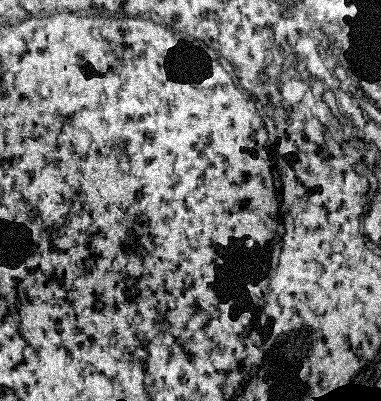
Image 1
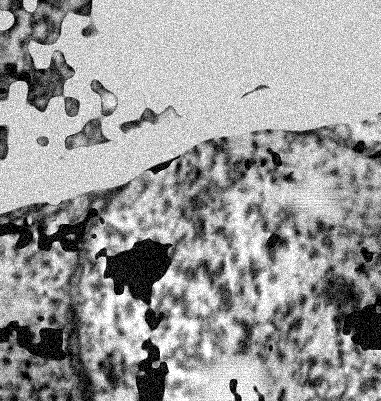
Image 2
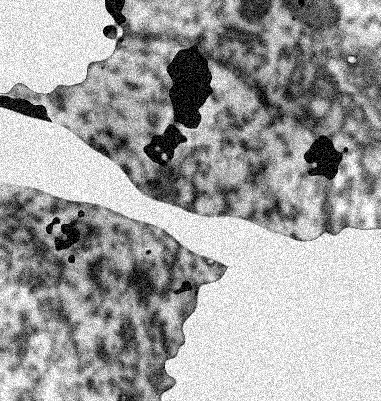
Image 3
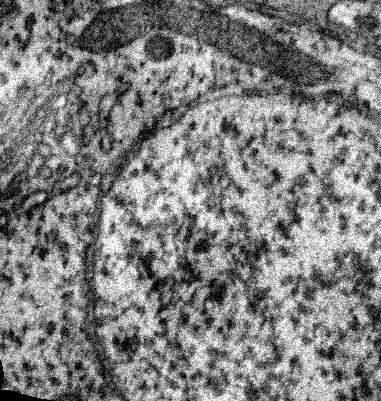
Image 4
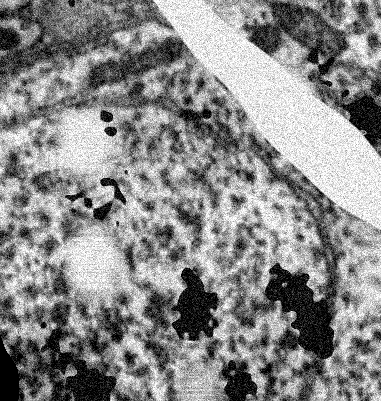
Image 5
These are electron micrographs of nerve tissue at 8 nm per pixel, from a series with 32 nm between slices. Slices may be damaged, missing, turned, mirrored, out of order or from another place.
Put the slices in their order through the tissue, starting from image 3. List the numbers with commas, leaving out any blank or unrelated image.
3, 1, 5, 2, 4

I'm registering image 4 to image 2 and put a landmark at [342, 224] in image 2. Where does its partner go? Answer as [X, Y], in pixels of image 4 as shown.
[352, 193]

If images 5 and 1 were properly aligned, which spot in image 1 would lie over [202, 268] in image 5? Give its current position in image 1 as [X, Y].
[152, 185]

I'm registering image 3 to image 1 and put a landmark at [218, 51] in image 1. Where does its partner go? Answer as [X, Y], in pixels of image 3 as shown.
[243, 71]

